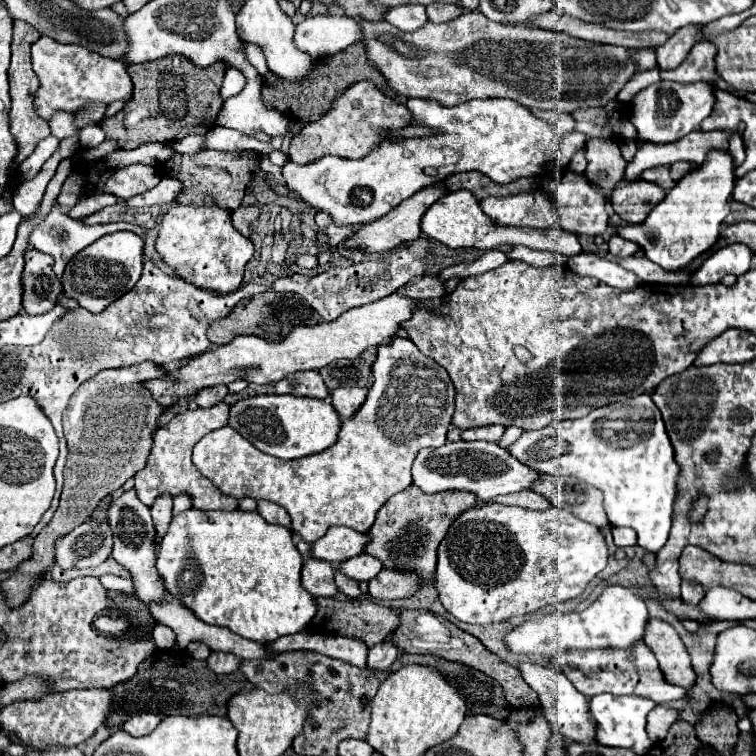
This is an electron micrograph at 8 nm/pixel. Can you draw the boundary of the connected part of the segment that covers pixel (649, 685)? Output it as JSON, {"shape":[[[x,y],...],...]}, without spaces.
{"shape":[[[644,641],[634,643],[628,649],[592,649],[572,650],[572,663],[564,665],[564,675],[574,683],[574,687],[586,697],[594,697],[598,693],[614,693],[614,695],[636,695],[650,697],[652,701],[672,701],[670,699],[670,683],[660,673],[659,664],[650,648]]]}

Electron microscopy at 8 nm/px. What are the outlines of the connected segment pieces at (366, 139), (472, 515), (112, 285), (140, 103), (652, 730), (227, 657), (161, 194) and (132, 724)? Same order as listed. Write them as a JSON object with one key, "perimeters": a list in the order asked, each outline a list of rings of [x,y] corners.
{"perimeters":[[[[360,81],[346,87],[346,91],[334,99],[332,109],[324,117],[306,125],[298,135],[292,137],[288,157],[296,163],[310,163],[322,155],[360,159],[382,141],[378,135],[380,129],[400,129],[410,125],[410,119],[412,115],[406,105],[400,105],[394,99],[386,97],[370,81]]],[[[476,503],[456,517],[438,547],[436,589],[446,611],[458,621],[486,625],[580,597],[586,585],[606,567],[606,561],[608,549],[598,527],[580,521],[564,509],[550,507],[546,511],[532,511],[502,503]]],[[[118,231],[106,237],[100,237],[94,241],[94,245],[88,245],[82,249],[64,271],[64,297],[76,299],[84,309],[92,313],[104,311],[112,301],[120,299],[124,293],[128,293],[140,279],[142,273],[142,237],[130,231]]],[[[170,55],[158,61],[128,65],[134,83],[130,103],[112,117],[100,121],[106,137],[118,141],[120,149],[136,149],[144,143],[172,143],[186,135],[206,135],[214,125],[222,107],[220,87],[226,65],[214,63],[198,69],[188,57]]],[[[654,707],[654,709],[648,713],[648,725],[646,725],[648,737],[650,737],[654,743],[662,741],[674,721],[676,721],[676,711],[664,709],[664,707]]],[[[210,653],[208,657],[208,665],[214,673],[234,673],[238,669],[238,657],[230,655],[230,653]]],[[[164,177],[154,189],[138,195],[138,197],[130,197],[124,201],[126,207],[152,207],[152,205],[164,205],[164,203],[172,203],[174,197],[180,193],[182,183],[176,179],[168,179]]],[[[142,713],[142,715],[136,715],[132,717],[130,721],[124,723],[124,731],[134,735],[134,737],[142,737],[142,735],[148,735],[152,733],[160,723],[160,717],[158,715],[152,715],[152,713]]]]}

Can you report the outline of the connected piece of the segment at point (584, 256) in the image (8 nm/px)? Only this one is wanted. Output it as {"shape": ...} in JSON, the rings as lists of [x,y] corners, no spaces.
{"shape":[[[580,253],[576,257],[568,257],[568,267],[578,275],[596,277],[606,285],[620,287],[620,289],[634,289],[638,287],[638,283],[642,283],[632,271],[620,267],[616,259],[604,259],[592,253]]]}

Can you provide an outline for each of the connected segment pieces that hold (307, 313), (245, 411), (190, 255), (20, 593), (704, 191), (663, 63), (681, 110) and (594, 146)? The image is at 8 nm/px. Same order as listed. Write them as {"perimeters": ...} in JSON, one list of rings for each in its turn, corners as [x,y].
{"perimeters":[[[[266,291],[266,293],[258,293],[256,297],[242,299],[242,301],[230,311],[228,317],[222,317],[222,319],[210,323],[208,339],[210,339],[214,345],[226,345],[226,343],[230,343],[234,337],[238,337],[238,335],[258,335],[258,337],[264,337],[264,329],[262,329],[264,315],[274,315],[274,317],[278,319],[278,323],[280,323],[280,335],[282,335],[282,333],[286,335],[294,325],[318,325],[318,323],[322,323],[320,315],[318,315],[300,295]]],[[[266,393],[246,397],[230,405],[228,425],[236,429],[244,439],[248,439],[254,447],[268,455],[280,459],[298,459],[328,449],[336,441],[340,417],[334,411],[334,407],[324,399]]],[[[172,205],[162,217],[158,225],[158,237],[156,237],[156,251],[160,253],[162,261],[170,265],[178,277],[184,281],[200,287],[210,289],[218,293],[232,293],[240,287],[244,279],[244,267],[254,255],[254,245],[248,237],[244,237],[234,225],[232,225],[232,213],[228,209],[222,209],[220,205]]],[[[144,361],[132,367],[106,369],[90,377],[72,395],[68,409],[64,411],[64,437],[68,441],[68,459],[64,467],[64,489],[60,505],[52,521],[36,535],[34,553],[30,561],[22,561],[18,573],[12,579],[2,581],[10,605],[22,605],[30,593],[30,587],[40,581],[40,575],[54,561],[54,539],[70,533],[84,523],[98,507],[100,499],[120,489],[140,469],[144,469],[150,455],[158,419],[166,407],[158,405],[150,391],[144,387],[146,379],[164,377],[166,371],[154,361]]],[[[710,149],[702,167],[698,165],[676,187],[668,191],[664,201],[660,201],[646,221],[640,227],[622,227],[618,225],[618,233],[624,239],[636,241],[646,257],[660,265],[662,269],[676,271],[686,267],[692,259],[696,259],[702,251],[708,251],[720,233],[720,227],[730,213],[730,201],[734,191],[734,159],[728,149]]],[[[686,25],[682,29],[678,29],[664,45],[660,45],[656,49],[658,53],[658,65],[662,69],[674,69],[678,67],[686,55],[690,53],[692,45],[694,45],[694,37],[702,31],[700,25]]],[[[658,81],[642,89],[632,99],[630,111],[630,121],[638,129],[638,139],[652,143],[672,143],[688,135],[690,131],[696,131],[698,123],[702,123],[702,119],[706,119],[710,115],[710,109],[714,107],[714,93],[716,87],[702,81],[692,85],[682,85],[676,81]]],[[[590,137],[586,141],[586,161],[588,161],[588,167],[584,175],[592,183],[598,183],[602,189],[612,191],[622,181],[626,161],[616,141]]]]}

